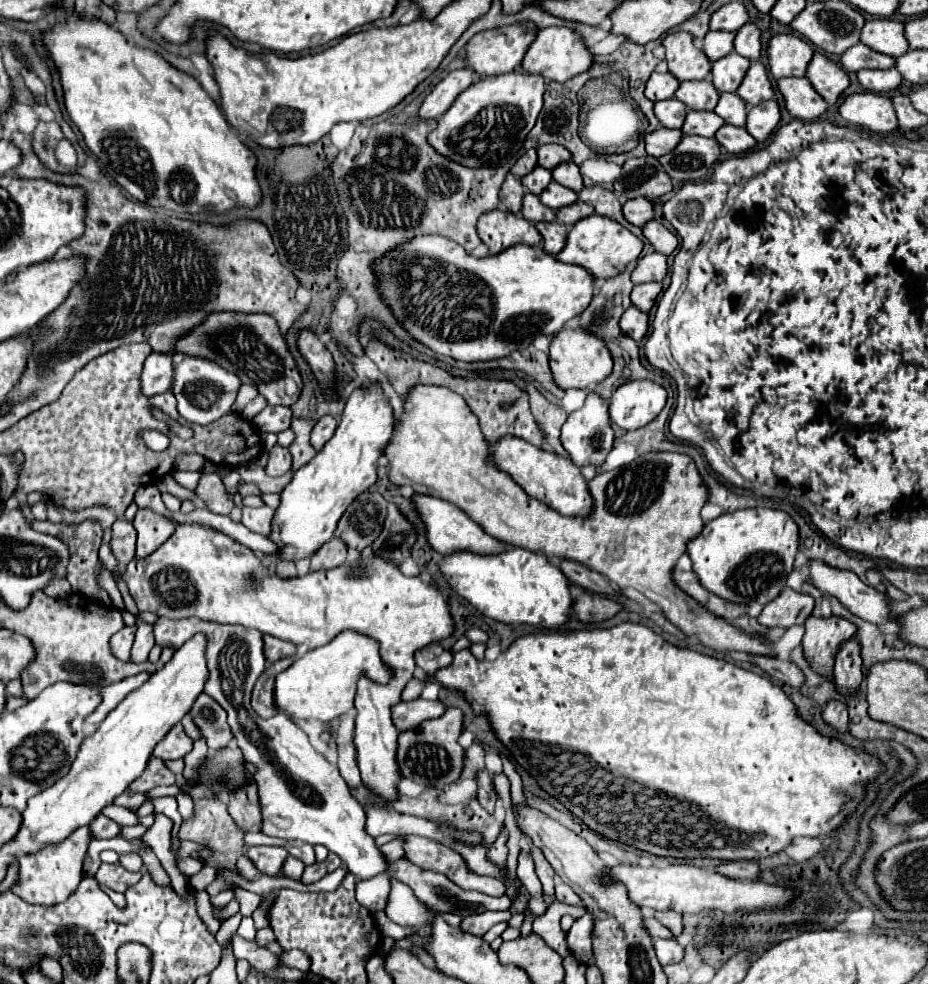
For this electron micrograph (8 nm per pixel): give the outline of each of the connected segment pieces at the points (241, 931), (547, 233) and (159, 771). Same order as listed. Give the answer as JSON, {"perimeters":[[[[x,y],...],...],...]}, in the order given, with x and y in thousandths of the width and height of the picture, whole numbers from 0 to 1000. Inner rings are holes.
{"perimeters":[[[[262,932],[255,944],[255,949],[266,955],[274,956],[276,948],[277,945],[274,941],[272,932]]],[[[579,226],[577,232],[583,236],[585,240],[585,252],[592,258],[602,258],[607,254],[607,250],[611,248],[611,230],[605,226]]],[[[163,770],[154,789],[150,789],[139,801],[143,805],[158,805],[158,803],[173,799],[173,797],[178,797],[178,799],[189,797],[189,787],[184,783],[180,783],[171,770]]]]}

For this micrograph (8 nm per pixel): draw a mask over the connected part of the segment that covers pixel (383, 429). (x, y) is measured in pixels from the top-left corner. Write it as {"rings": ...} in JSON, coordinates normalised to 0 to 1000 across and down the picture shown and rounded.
{"rings":[[[411,388],[385,390],[380,394],[374,411],[372,411],[367,431],[363,433],[359,445],[348,453],[346,459],[342,459],[342,463],[333,472],[329,472],[327,476],[322,476],[316,482],[316,488],[303,500],[303,514],[296,520],[294,539],[292,539],[292,545],[290,545],[290,549],[294,549],[301,555],[301,561],[303,561],[301,567],[309,567],[309,569],[333,567],[357,547],[367,522],[372,520],[372,516],[389,500],[393,500],[398,494],[404,492],[404,488],[406,488],[406,467],[413,463],[415,453],[423,445],[423,435],[426,435],[423,413],[421,413],[419,404],[415,402]]]}

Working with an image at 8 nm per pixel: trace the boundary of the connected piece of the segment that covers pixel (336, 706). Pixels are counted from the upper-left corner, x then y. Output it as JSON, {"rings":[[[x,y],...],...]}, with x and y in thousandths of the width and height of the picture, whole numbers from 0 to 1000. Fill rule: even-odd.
{"rings":[[[372,640],[355,654],[333,661],[322,671],[316,671],[316,675],[298,687],[296,717],[301,724],[318,732],[355,734],[380,720],[383,697],[389,685],[395,685],[400,691],[411,695],[421,689],[419,679],[415,679],[408,669],[408,654],[387,642]]]}

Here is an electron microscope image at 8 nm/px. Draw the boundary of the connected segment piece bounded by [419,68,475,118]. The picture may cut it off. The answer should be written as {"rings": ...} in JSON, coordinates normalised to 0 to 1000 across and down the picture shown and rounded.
{"rings":[[[497,69],[497,71],[488,71],[484,73],[456,102],[454,110],[452,110],[452,118],[454,120],[473,120],[477,118],[484,108],[490,104],[490,100],[503,91],[510,85],[510,73],[505,69]]]}

